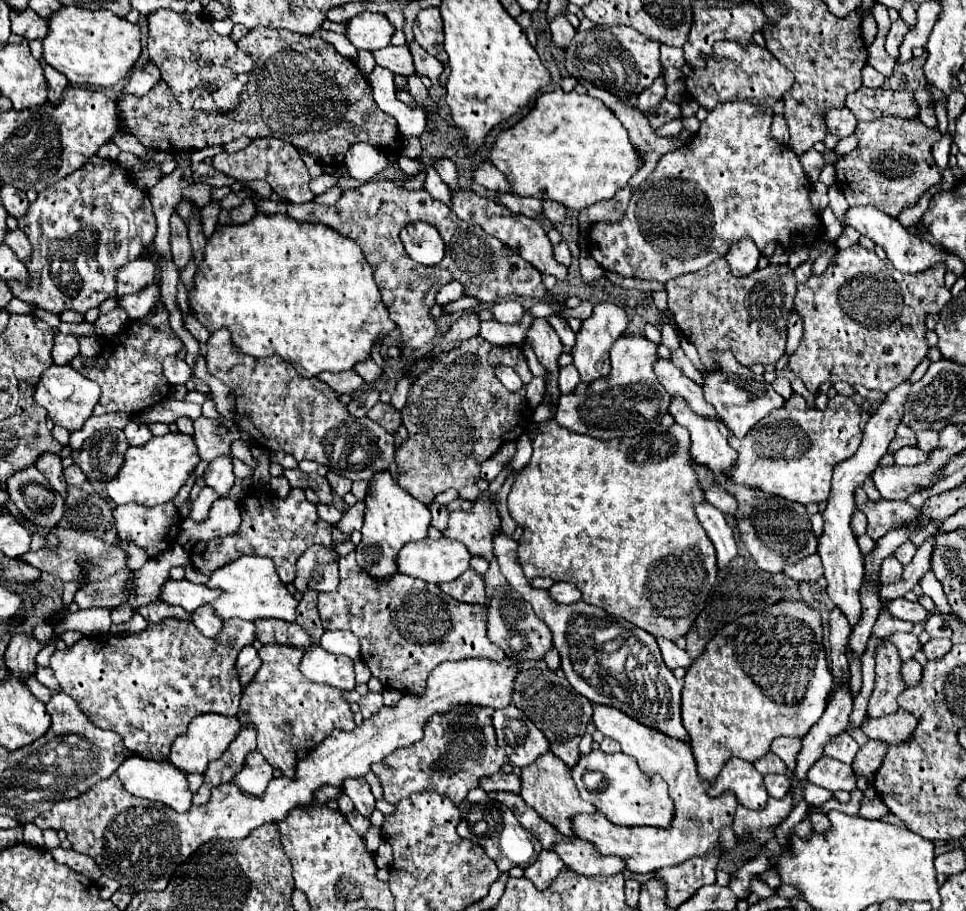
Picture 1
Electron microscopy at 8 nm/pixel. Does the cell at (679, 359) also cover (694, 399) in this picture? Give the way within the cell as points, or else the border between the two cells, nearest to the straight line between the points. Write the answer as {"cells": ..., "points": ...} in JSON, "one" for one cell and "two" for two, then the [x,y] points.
{"cells":"two","points":[[670,360],[690,380],[703,387]]}

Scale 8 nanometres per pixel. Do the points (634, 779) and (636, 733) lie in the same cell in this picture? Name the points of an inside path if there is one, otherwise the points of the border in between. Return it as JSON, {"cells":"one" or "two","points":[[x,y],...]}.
{"cells":"two","points":[[672,819],[674,803],[670,798],[666,782],[662,780],[660,775],[649,777],[647,774],[644,774],[640,770],[636,759],[621,751]]}

